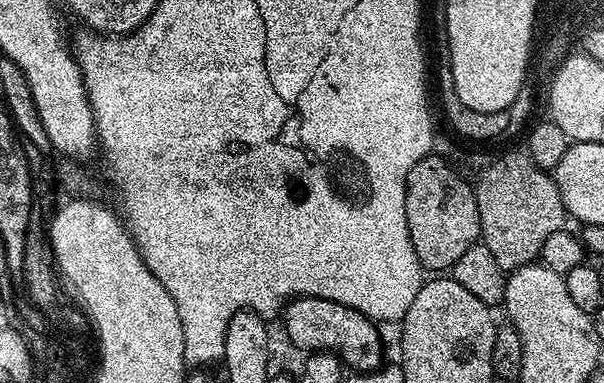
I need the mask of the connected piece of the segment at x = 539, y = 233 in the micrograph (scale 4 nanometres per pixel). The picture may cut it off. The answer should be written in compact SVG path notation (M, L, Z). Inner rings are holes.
M527 153L494 158L476 180L475 194L481 226L480 242L491 249L495 261L499 261L507 273L534 262L547 237L566 226L567 212L556 178L535 165Z

